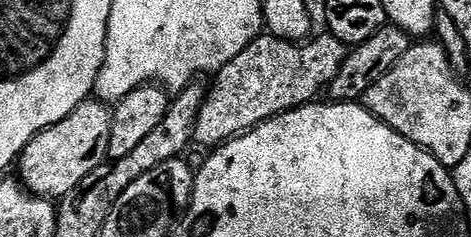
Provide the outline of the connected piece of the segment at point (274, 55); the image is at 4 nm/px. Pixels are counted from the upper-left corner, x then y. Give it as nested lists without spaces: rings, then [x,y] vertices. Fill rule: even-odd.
[[[270,35],[259,36],[253,43],[249,43],[249,47],[245,47],[245,51],[241,51],[241,55],[237,55],[237,59],[225,63],[225,67],[214,74],[212,81],[215,82],[210,82],[207,97],[203,100],[203,106],[197,115],[194,140],[210,147],[218,147],[224,141],[230,141],[232,137],[248,133],[262,121],[268,121],[271,117],[314,102],[318,98],[315,96],[322,89],[324,92],[333,78],[339,74],[348,52],[348,46],[330,35],[315,35],[302,43]]]

